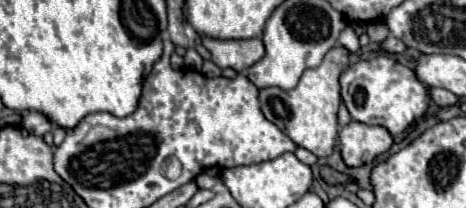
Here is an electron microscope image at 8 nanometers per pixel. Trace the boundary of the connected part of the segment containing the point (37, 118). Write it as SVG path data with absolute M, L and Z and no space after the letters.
M30 111L30 113L24 115L24 119L22 119L22 129L26 129L28 133L32 133L32 135L36 135L36 137L44 137L44 133L52 131L52 123L50 123L42 113Z

